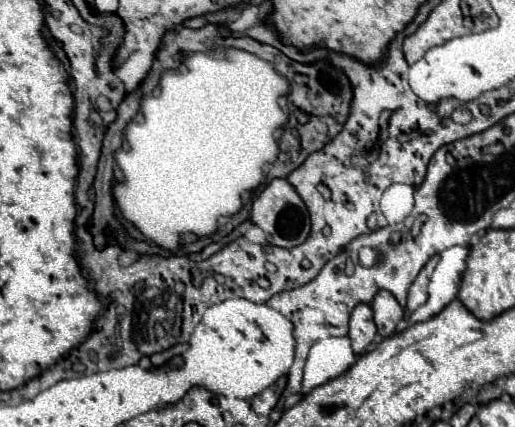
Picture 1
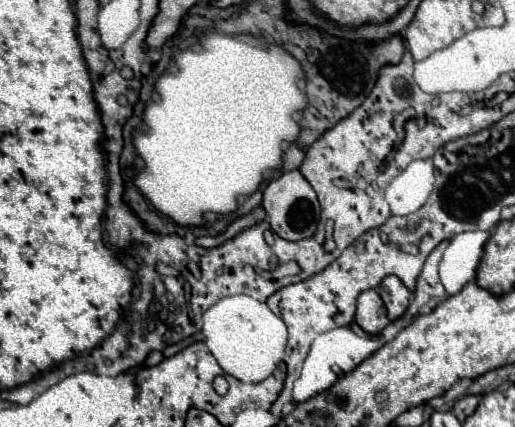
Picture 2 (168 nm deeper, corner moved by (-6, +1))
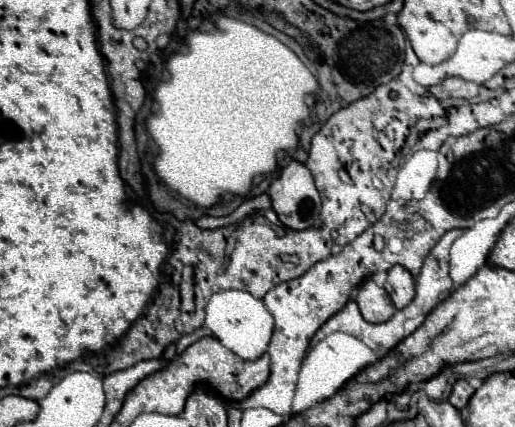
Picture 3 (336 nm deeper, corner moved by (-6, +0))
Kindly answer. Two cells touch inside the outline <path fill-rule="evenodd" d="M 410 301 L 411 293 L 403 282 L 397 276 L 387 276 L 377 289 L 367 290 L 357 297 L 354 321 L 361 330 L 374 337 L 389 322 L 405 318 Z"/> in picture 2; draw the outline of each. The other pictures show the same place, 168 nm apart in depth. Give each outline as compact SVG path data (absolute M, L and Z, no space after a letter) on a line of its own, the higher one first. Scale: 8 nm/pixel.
M387 276L376 289L381 296L386 308L387 319L394 322L406 315L407 307L410 306L411 293L409 289L397 278L397 276Z
M376 289L367 290L357 297L354 321L373 337L389 325L386 308Z

